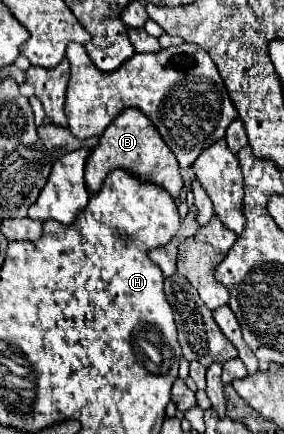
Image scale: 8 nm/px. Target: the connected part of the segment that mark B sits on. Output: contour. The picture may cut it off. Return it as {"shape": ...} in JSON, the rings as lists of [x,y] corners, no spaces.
{"shape":[[[124,110],[100,136],[98,146],[90,152],[86,158],[84,168],[84,182],[90,194],[96,194],[102,188],[102,182],[108,172],[114,168],[126,170],[134,174],[140,180],[152,182],[160,188],[164,188],[172,198],[178,198],[184,182],[180,176],[180,166],[176,164],[176,156],[172,156],[172,150],[164,144],[162,136],[156,132],[154,124],[140,112],[140,110]]]}

